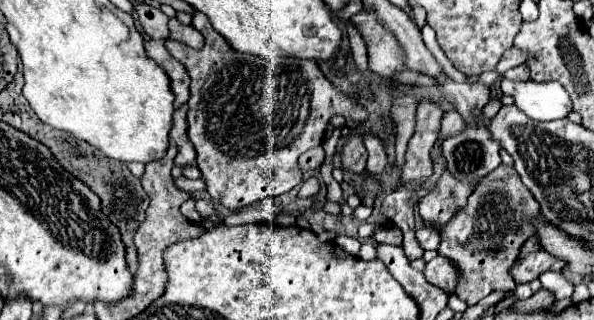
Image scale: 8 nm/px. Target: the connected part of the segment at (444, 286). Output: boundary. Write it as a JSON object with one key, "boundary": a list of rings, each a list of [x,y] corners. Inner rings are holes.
{"boundary":[[[446,257],[432,259],[430,263],[426,263],[422,273],[424,273],[426,281],[430,281],[432,285],[440,287],[446,293],[454,293],[456,281],[458,281],[458,273],[456,273],[456,267],[452,265],[452,261],[448,261]]]}

